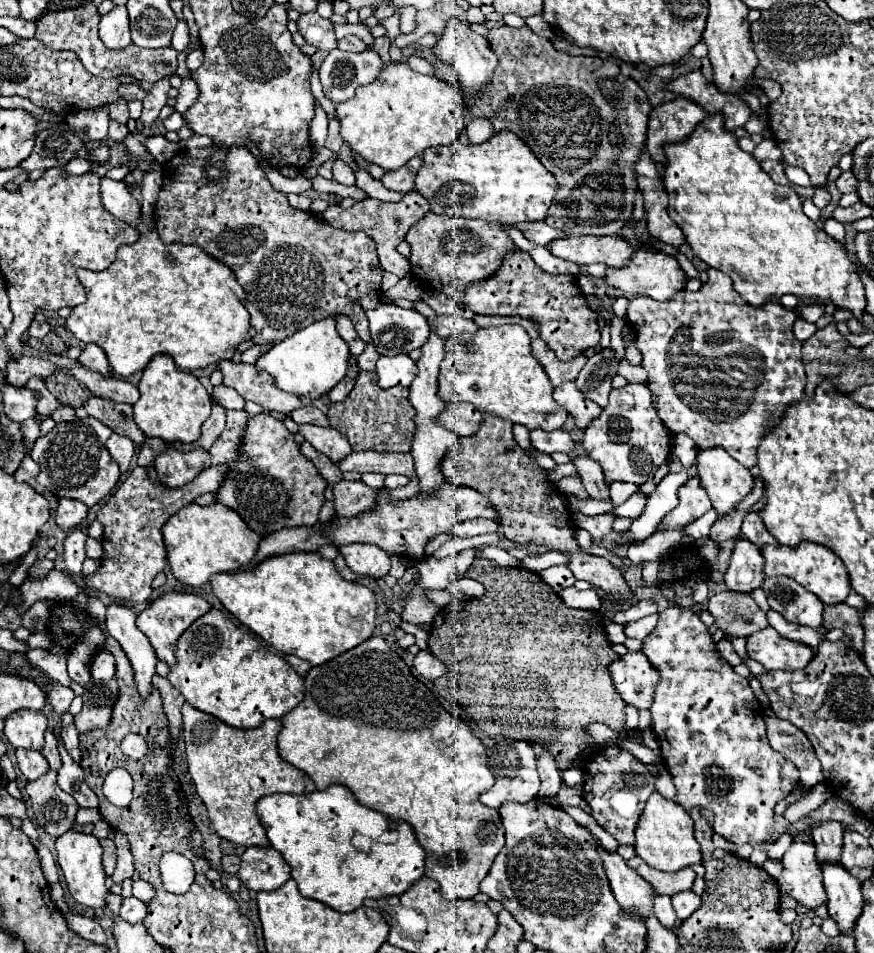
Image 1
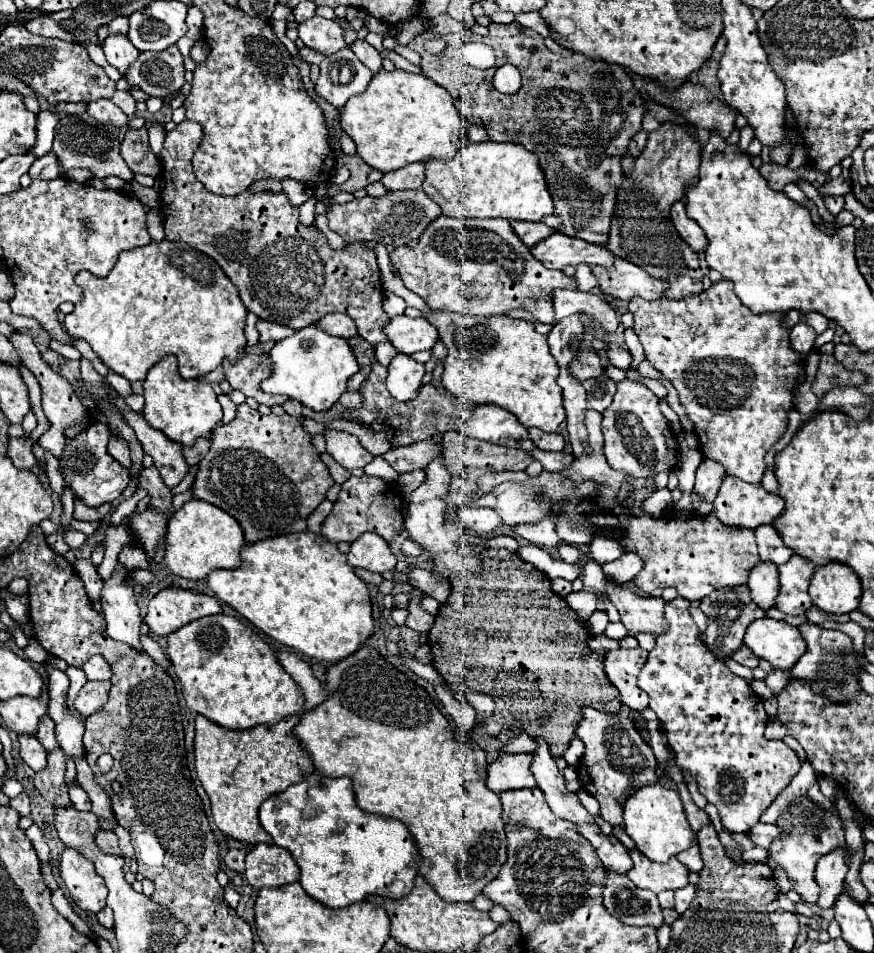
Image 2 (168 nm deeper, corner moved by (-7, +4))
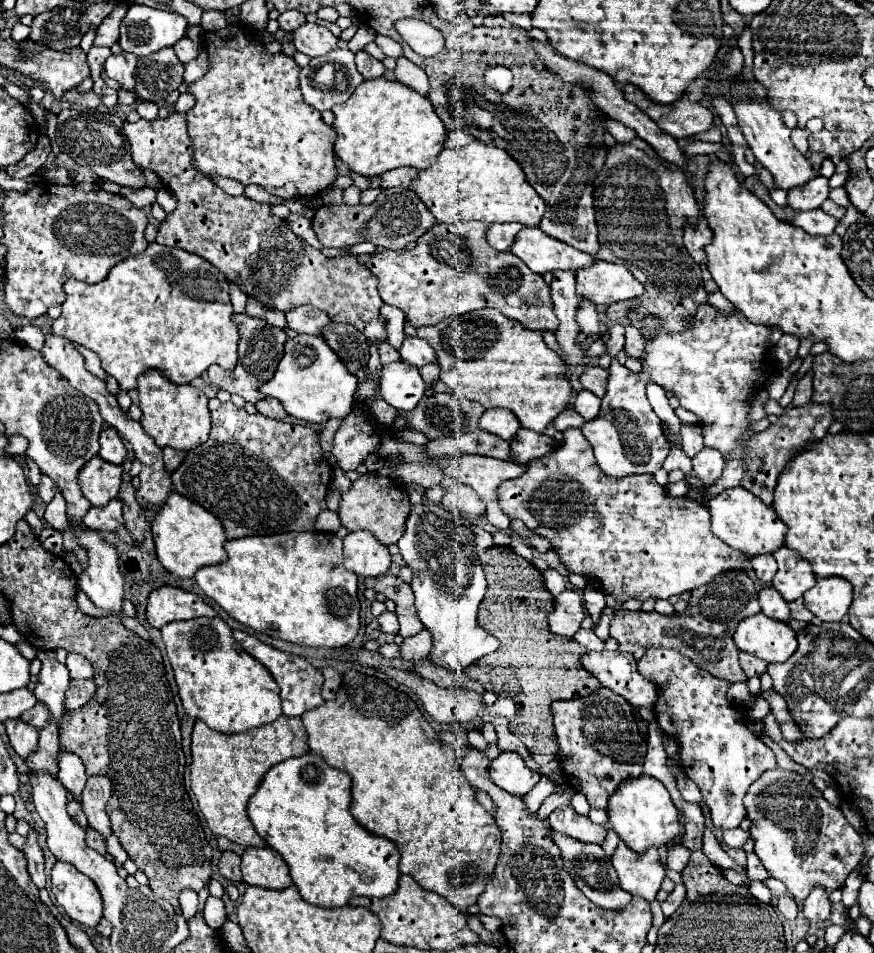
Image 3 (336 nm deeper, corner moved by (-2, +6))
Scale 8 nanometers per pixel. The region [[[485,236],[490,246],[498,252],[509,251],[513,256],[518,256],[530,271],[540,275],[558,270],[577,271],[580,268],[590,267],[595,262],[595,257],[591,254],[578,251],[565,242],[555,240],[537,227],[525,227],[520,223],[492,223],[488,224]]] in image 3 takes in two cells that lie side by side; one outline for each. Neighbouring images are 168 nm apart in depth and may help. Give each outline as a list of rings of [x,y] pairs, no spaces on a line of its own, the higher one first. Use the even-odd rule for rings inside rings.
[[[492,223],[488,224],[486,229],[486,240],[498,252],[509,251],[514,242],[514,237],[518,235],[519,230],[525,228],[520,223]]]
[[[525,227],[519,230],[509,249],[518,256],[530,271],[540,275],[558,270],[574,270],[590,267],[595,257],[572,248],[565,242],[546,235],[540,228]]]

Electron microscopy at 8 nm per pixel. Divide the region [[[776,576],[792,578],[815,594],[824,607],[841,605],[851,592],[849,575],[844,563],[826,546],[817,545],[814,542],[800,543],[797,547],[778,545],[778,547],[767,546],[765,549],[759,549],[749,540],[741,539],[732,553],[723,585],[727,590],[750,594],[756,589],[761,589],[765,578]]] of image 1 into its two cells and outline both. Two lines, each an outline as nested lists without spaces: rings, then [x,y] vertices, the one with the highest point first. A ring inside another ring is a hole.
[[[741,539],[732,553],[723,585],[727,590],[744,594],[761,589],[765,581],[764,565],[761,549],[749,540]]]
[[[804,542],[797,547],[767,546],[767,548],[761,549],[761,552],[765,560],[765,578],[776,576],[792,578],[809,592],[815,594],[824,607],[841,605],[851,592],[849,575],[844,563],[837,557],[837,554],[833,554],[826,546],[817,545],[814,542]]]

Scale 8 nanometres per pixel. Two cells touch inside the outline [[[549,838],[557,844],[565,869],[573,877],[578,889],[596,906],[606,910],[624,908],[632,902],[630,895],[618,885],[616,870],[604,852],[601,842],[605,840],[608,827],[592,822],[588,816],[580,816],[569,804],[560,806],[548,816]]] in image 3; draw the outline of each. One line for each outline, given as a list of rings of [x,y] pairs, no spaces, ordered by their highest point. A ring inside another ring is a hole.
[[[569,804],[553,810],[547,819],[549,827],[555,832],[580,842],[601,844],[606,838],[607,826],[592,822],[588,816],[576,814]]]
[[[551,828],[549,829],[549,838],[557,844],[565,869],[573,877],[578,889],[596,906],[613,910],[624,908],[632,902],[633,895],[625,892],[618,885],[616,870],[612,866],[610,858],[606,856],[601,844],[580,842],[580,840],[575,840],[570,836],[562,835],[561,832],[555,832]]]

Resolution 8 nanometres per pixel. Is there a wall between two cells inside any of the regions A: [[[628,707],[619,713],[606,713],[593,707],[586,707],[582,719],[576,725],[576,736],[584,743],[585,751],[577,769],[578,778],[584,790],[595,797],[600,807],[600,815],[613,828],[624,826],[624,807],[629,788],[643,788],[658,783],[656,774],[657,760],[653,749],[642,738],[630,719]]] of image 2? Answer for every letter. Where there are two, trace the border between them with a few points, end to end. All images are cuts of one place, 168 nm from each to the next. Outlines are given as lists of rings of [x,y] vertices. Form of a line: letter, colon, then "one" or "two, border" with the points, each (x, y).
A: one

